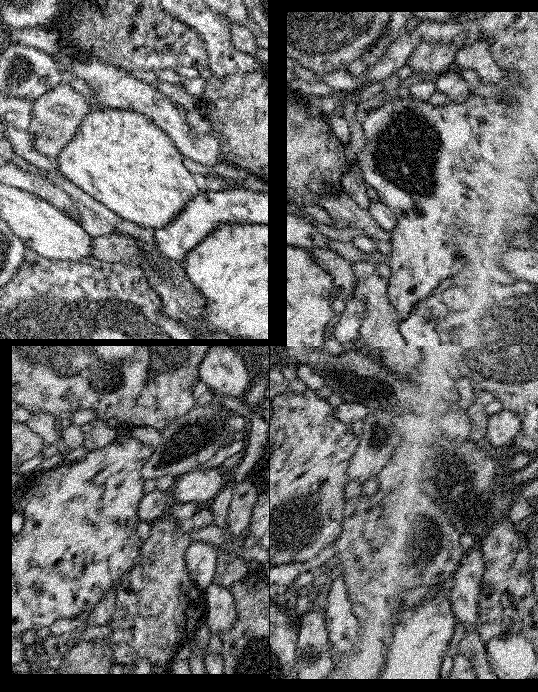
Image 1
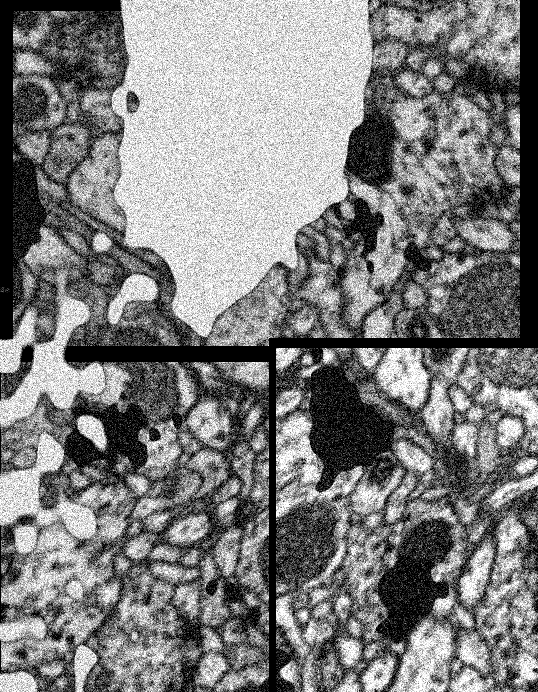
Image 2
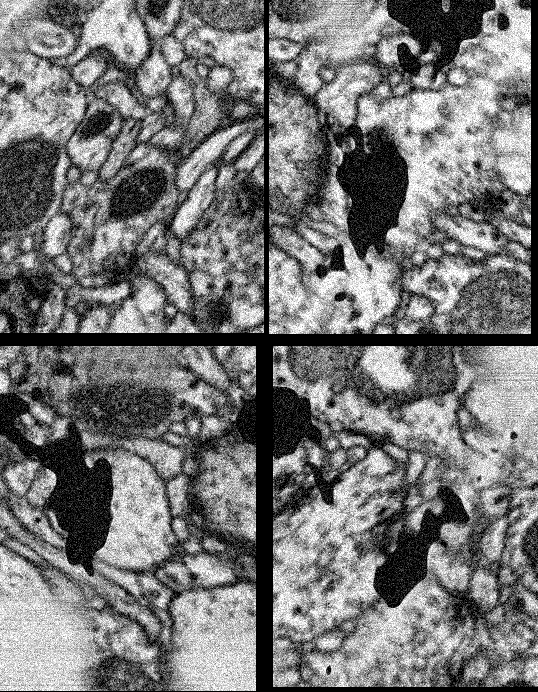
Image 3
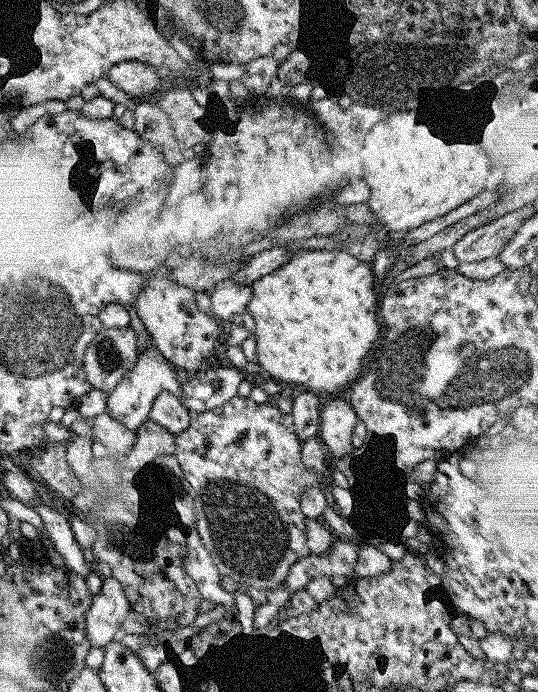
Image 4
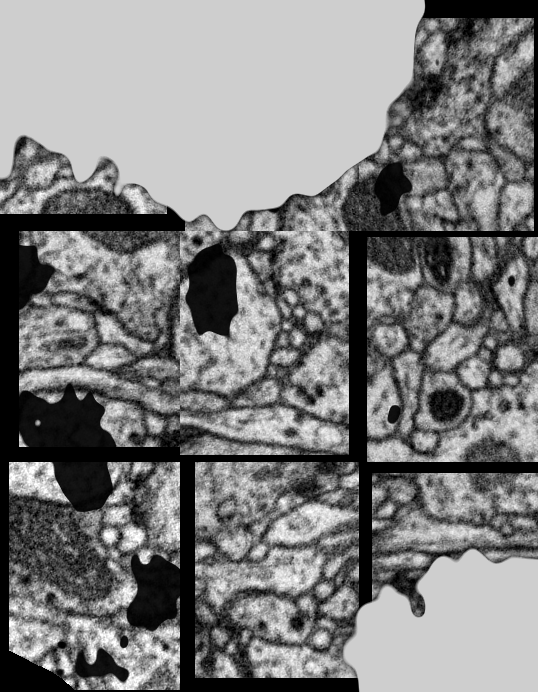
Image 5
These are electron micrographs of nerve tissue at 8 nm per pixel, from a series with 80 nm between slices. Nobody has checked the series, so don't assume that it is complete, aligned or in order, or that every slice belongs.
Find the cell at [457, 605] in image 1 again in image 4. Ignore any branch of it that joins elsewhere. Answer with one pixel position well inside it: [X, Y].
[57, 524]

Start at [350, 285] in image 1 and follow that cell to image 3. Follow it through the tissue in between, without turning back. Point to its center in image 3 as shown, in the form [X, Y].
[286, 238]

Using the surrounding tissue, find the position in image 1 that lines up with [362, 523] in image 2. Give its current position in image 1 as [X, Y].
[360, 498]

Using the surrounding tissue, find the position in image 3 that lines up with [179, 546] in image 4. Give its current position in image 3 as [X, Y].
[87, 197]

